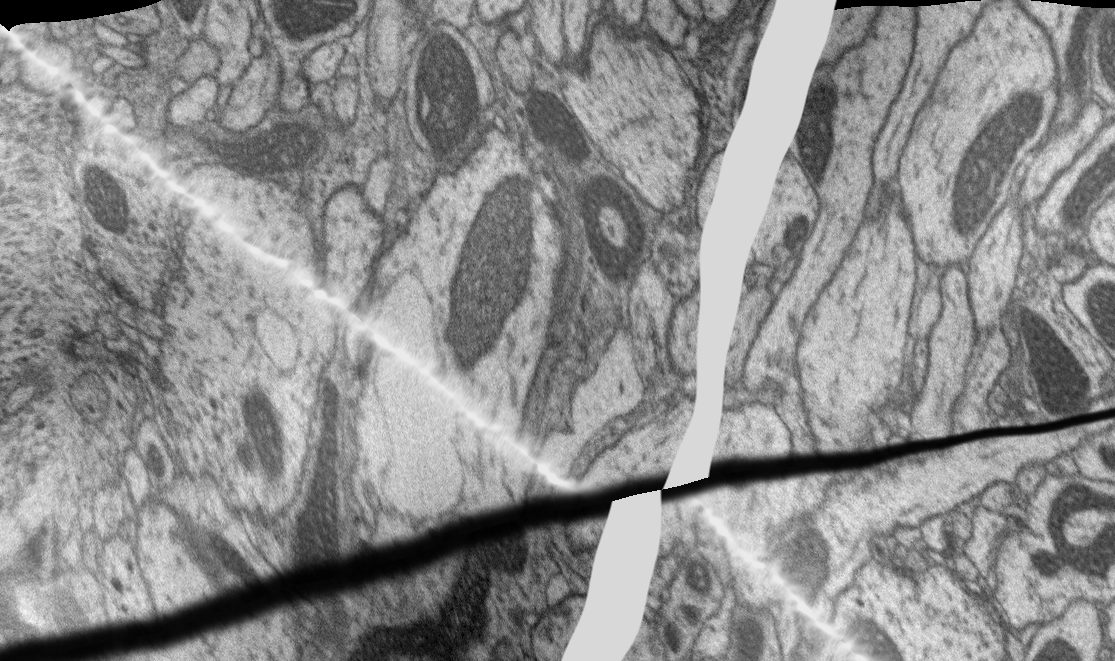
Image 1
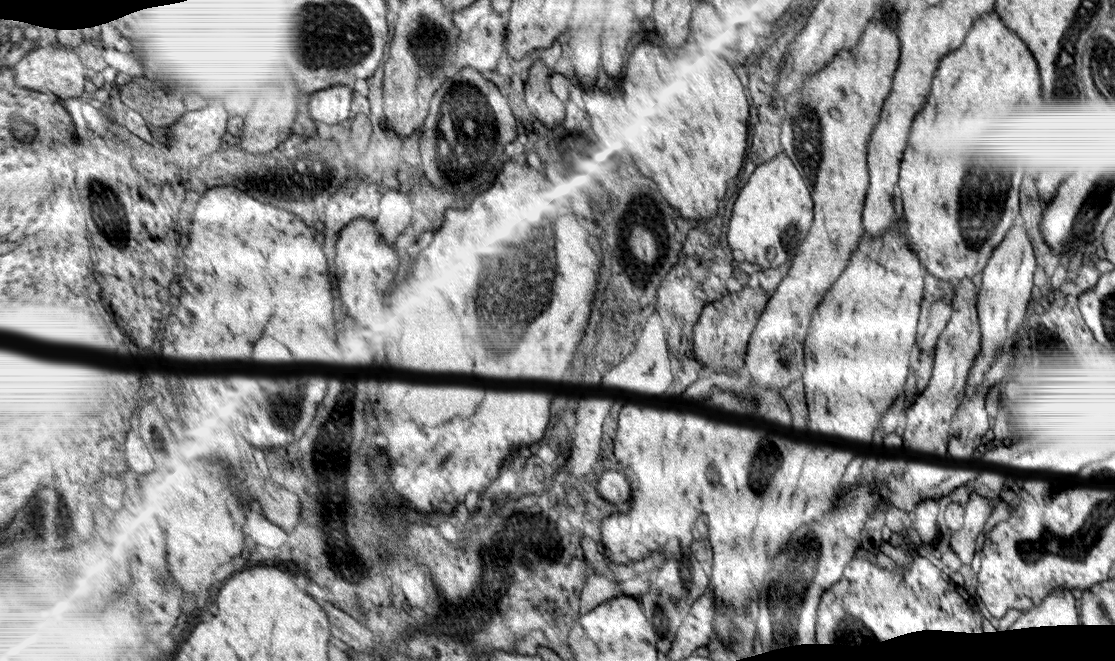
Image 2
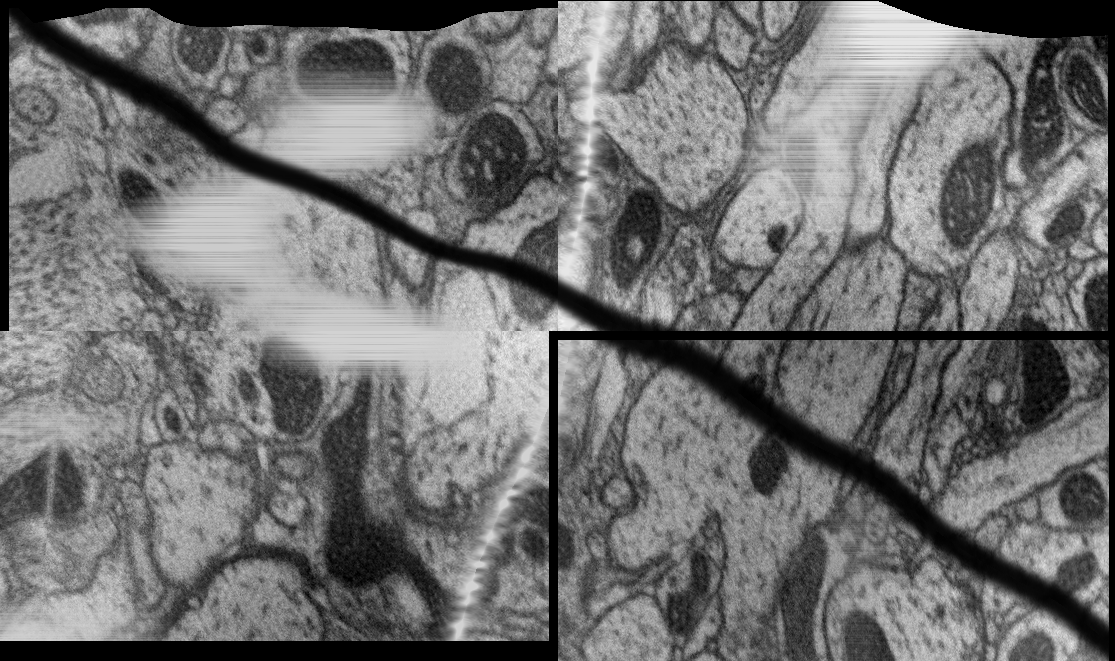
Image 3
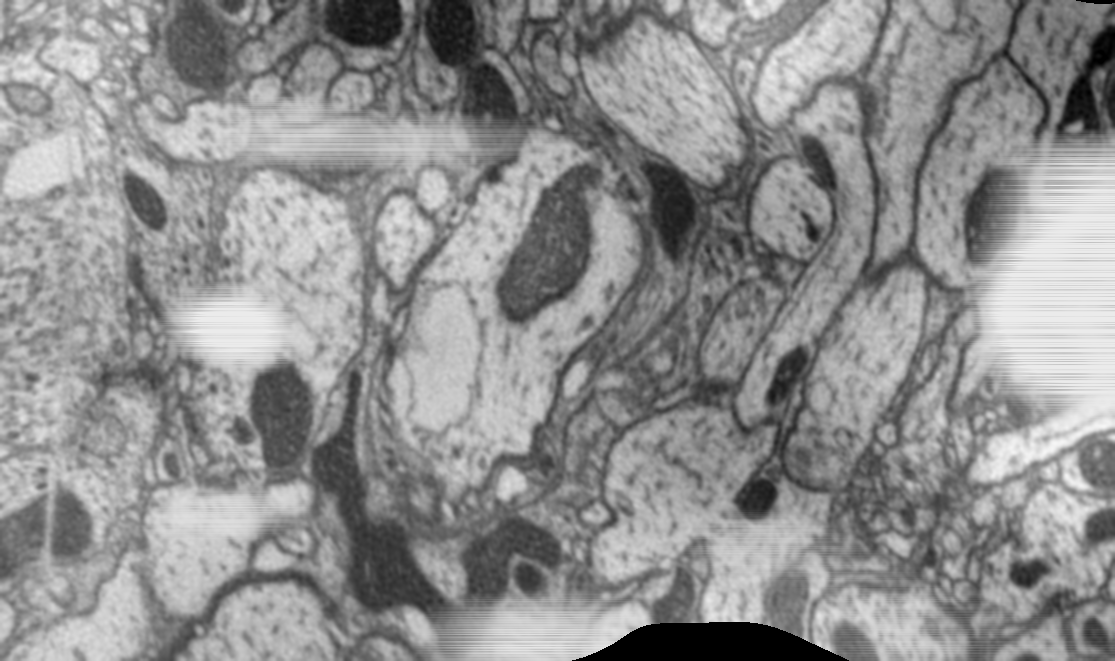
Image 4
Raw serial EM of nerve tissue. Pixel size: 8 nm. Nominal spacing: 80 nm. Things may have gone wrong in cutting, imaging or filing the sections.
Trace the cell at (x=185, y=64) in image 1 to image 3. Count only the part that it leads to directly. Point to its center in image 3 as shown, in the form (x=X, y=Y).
(x=227, y=117)

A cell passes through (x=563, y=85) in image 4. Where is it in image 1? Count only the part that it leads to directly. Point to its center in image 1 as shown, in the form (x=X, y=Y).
(x=513, y=62)

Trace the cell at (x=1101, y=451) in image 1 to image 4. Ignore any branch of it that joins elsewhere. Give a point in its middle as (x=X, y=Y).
(x=1104, y=464)

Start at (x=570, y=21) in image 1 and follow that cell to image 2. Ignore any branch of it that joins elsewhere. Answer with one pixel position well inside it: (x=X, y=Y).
(x=622, y=23)

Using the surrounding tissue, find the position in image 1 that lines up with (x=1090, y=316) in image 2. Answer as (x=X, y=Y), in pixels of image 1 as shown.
(x=1081, y=310)

